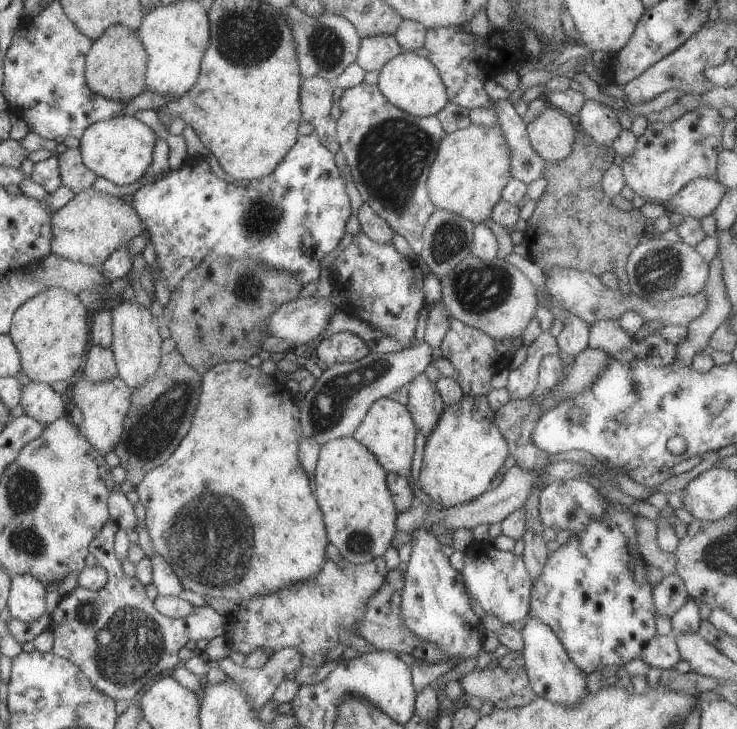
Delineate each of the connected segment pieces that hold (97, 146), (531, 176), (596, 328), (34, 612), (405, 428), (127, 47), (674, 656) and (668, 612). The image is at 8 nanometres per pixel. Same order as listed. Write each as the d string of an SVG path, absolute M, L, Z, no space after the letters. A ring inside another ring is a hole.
M122 115L91 124L81 138L79 149L83 163L96 176L107 178L120 186L128 186L144 177L152 164L152 154L158 137L154 130L133 116Z
M509 99L494 100L493 109L502 134L505 134L508 140L512 177L524 181L527 185L538 180L544 174L545 160L532 148L526 122L516 113Z
M600 320L590 327L588 348L601 348L620 362L632 362L637 355L631 339L618 320Z
M11 575L8 600L11 616L24 622L34 622L47 614L46 585L34 576Z
M386 397L371 404L370 410L366 413L353 437L370 449L387 473L402 474L402 476L410 478L417 434L418 426L416 426L408 407Z
M114 24L109 26L98 40L93 41L92 48L86 55L86 84L94 94L115 101L129 101L146 91L146 69L148 56L146 48L136 30Z
M657 635L646 644L642 650L642 660L650 667L660 669L674 669L678 663L683 663L680 650L676 644L675 636Z
M667 572L660 584L656 584L652 590L656 614L672 618L686 602L689 592L684 580L676 572Z

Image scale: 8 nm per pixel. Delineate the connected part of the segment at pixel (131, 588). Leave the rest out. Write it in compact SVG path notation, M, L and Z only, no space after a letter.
M108 521L89 546L90 554L93 554L108 574L108 582L100 590L88 590L78 587L76 590L61 596L56 609L50 615L49 628L54 633L54 654L70 660L81 668L90 682L99 691L104 692L116 700L131 702L152 678L156 678L162 670L174 670L178 664L178 651L190 640L198 641L201 638L212 640L214 637L228 638L229 617L220 615L218 611L206 604L195 607L194 612L181 619L173 619L164 616L155 607L154 600L150 600L146 594L145 586L136 578L129 577L122 570L122 562L114 550L114 538L119 526L116 522Z

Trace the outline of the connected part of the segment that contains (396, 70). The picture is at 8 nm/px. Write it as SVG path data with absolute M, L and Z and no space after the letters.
M403 52L387 61L380 70L377 85L388 102L415 117L437 115L449 103L439 70L428 60L428 57L413 52Z

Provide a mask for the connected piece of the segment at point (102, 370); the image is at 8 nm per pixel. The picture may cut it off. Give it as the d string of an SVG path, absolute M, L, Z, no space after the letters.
M91 344L87 349L85 363L79 376L90 382L112 380L114 376L119 376L112 348Z

